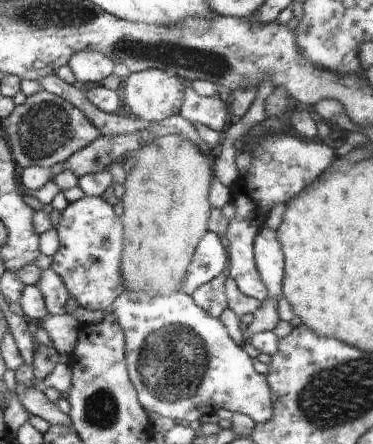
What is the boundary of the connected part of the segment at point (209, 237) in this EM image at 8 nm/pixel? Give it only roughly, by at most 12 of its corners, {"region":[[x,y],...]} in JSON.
{"region":[[224,238],[200,239],[180,291],[191,295],[227,268]]}

